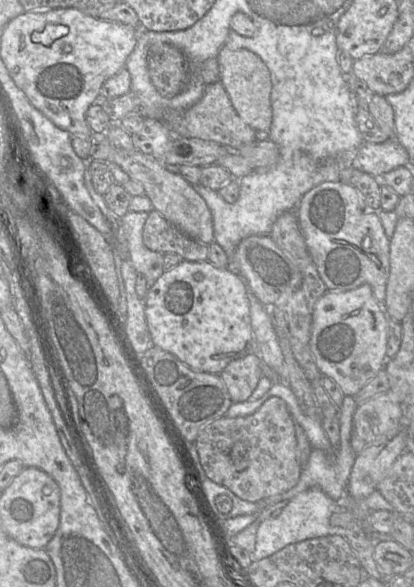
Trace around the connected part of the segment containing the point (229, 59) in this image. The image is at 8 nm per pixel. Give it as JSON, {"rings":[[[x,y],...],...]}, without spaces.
{"rings":[[[225,45],[217,55],[220,82],[227,91],[232,105],[241,119],[256,131],[267,131],[272,124],[271,104],[272,81],[268,67],[254,52],[241,48],[231,50]]]}

